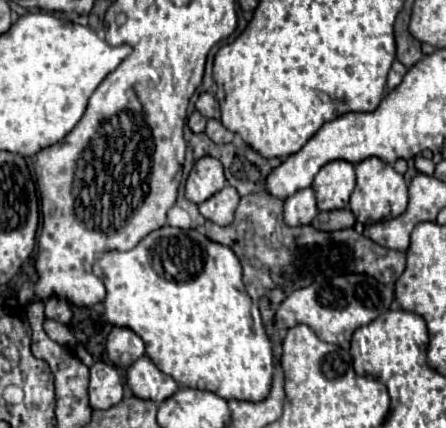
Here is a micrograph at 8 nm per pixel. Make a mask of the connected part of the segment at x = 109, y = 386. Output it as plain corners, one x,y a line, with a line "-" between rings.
96,362
90,368
90,406
92,410
108,410
122,400
124,380
112,364

